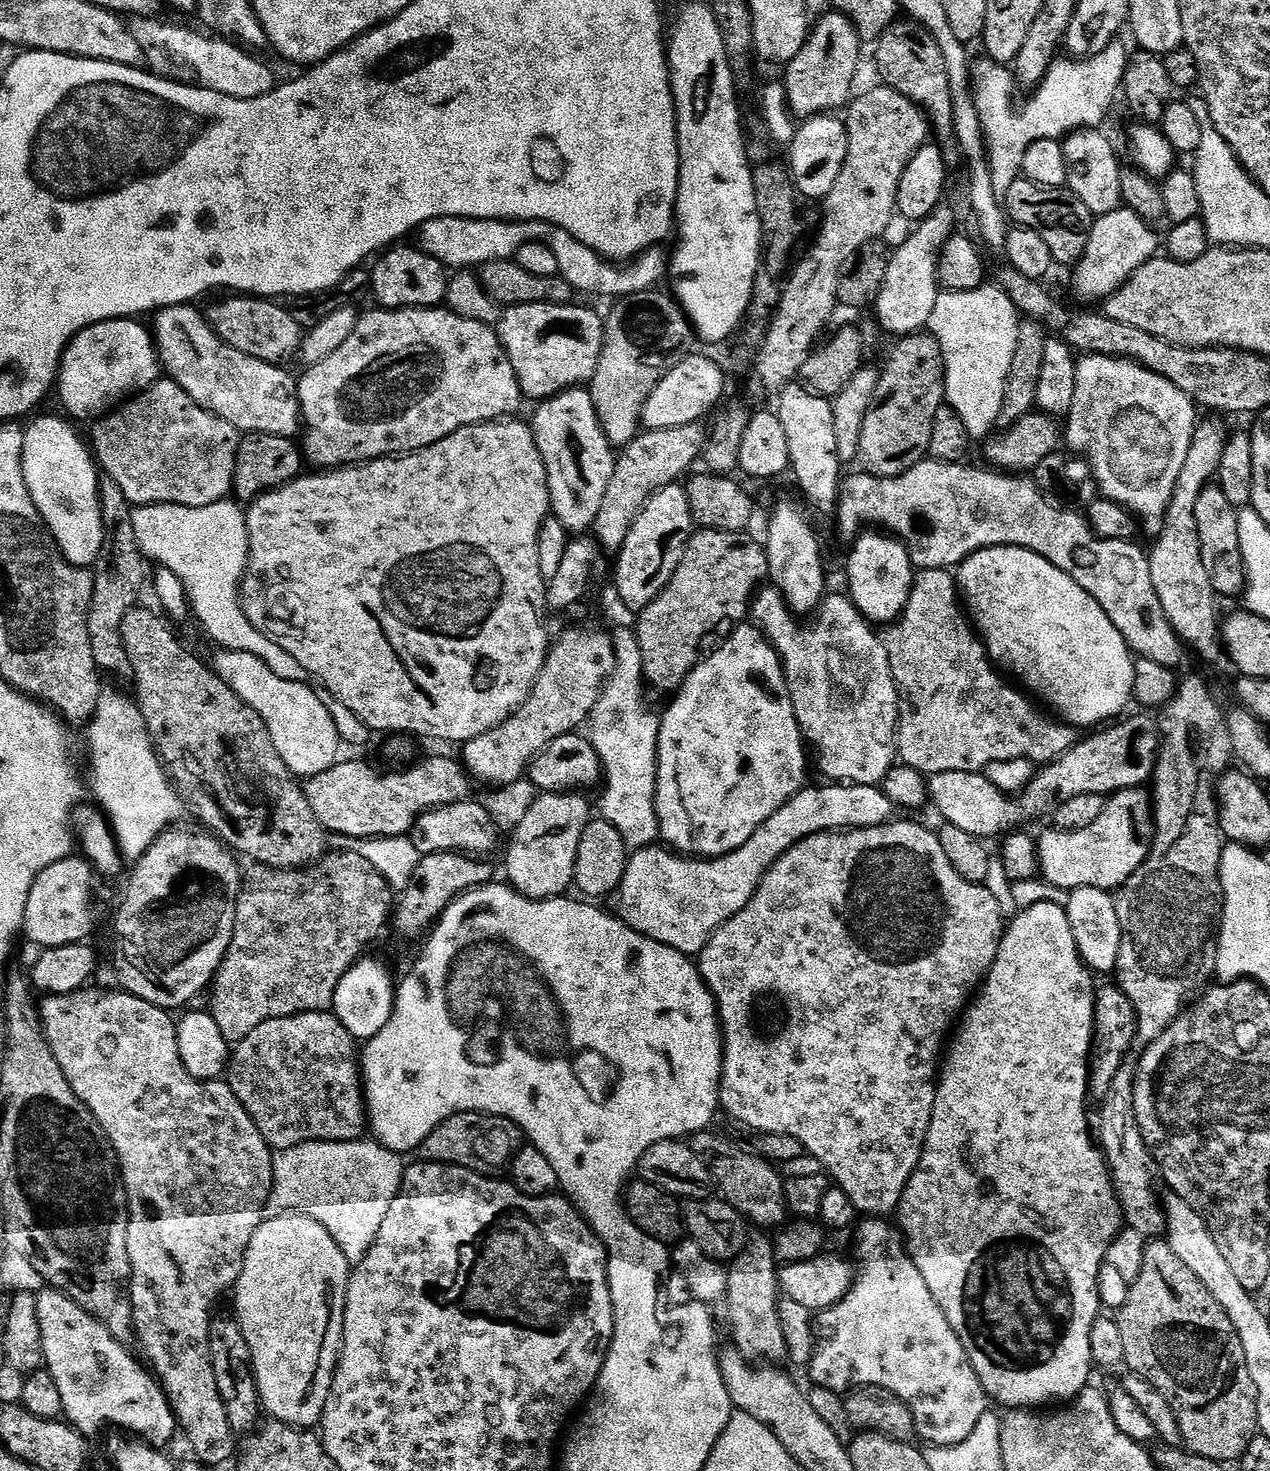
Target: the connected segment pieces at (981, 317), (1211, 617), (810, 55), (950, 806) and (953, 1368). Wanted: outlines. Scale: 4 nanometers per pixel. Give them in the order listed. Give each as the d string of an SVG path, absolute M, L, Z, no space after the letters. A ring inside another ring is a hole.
M999 286L965 292L944 290L938 302L934 302L934 314L930 314L927 331L942 346L944 399L947 407L953 408L958 418L966 422L966 430L973 441L983 441L997 427L1011 362L1018 346L1020 322L1014 302L1010 302Z
M1216 414L1209 415L1209 420L1201 419L1196 426L1196 433L1194 438L1190 442L1190 454L1186 454L1186 462L1182 466L1182 474L1178 474L1178 482L1176 483L1176 489L1172 495L1172 502L1168 507L1168 513L1164 520L1164 529L1160 532L1159 536L1155 539L1153 548L1150 548L1148 552L1148 561L1150 562L1150 578L1154 578L1154 590L1158 590L1158 602L1162 602L1162 610L1166 614L1166 618L1170 622L1170 626L1176 631L1176 635L1184 641L1185 645L1189 649L1192 648L1200 656L1205 656L1206 659L1212 660L1216 655L1221 655L1222 652L1222 628L1218 623L1218 616L1216 620L1216 603L1218 603L1218 597L1214 586L1210 582L1210 574L1206 574L1206 565L1202 562L1202 542L1200 541L1200 535L1198 534L1198 521L1194 518L1194 506L1198 503L1198 496L1202 494L1204 488L1209 487L1210 481L1217 475L1219 470L1219 464L1222 462L1223 451L1226 450L1227 442L1230 437L1230 429L1223 424L1221 417Z
M828 10L817 24L815 21L801 52L783 69L782 83L788 109L797 121L839 113L853 99L852 87L856 84L856 71L860 68L860 47L862 41L848 16Z
M1140 715L1144 716L1121 719L1103 730L1085 735L1088 736L1085 740L1083 737L1054 763L1043 765L1033 775L1028 787L1019 793L1018 799L1015 795L998 790L987 775L978 772L940 772L928 780L931 807L936 807L944 815L944 824L958 826L958 830L966 830L966 834L981 838L1004 838L1021 827L1020 820L1055 817L1056 811L1070 802L1070 798L1078 798L1078 794L1098 794L1107 798L1114 792L1147 785L1156 774L1156 763L1160 757L1160 725L1153 717L1152 720L1148 717L1151 715Z
M884 1218L863 1222L855 1229L860 1259L856 1281L842 1302L814 1320L816 1353L810 1365L811 1383L841 1394L857 1388L890 1390L910 1406L917 1437L924 1439L925 1445L958 1446L974 1434L978 1418L989 1411L988 1396L958 1334L954 1334L954 1326L914 1266L903 1235Z

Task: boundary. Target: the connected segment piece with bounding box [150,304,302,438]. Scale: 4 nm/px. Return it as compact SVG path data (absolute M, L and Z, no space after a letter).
M175 304L169 308L162 308L155 313L153 324L150 324L150 331L156 341L156 353L160 355L160 362L163 371L166 373L167 379L174 381L178 386L182 386L182 390L186 390L186 394L190 394L190 398L194 398L194 402L198 402L198 406L202 406L202 410L206 410L210 414L214 414L218 418L222 418L226 422L230 422L230 426L234 426L236 431L241 434L250 432L261 432L262 434L274 434L275 436L291 436L299 437L302 432L302 417L300 414L300 390L298 387L297 377L288 373L287 367L279 364L271 364L270 362L262 362L258 358L250 358L250 354L242 354L242 350L234 350L234 346L226 346L226 342L222 342L222 338L218 338L218 334L208 324L208 317L203 311L200 312L196 306L192 304Z

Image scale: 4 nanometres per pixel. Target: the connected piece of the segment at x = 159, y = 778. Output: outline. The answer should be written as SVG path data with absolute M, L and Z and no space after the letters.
M101 691L96 715L86 731L88 748L92 751L95 803L108 817L125 861L141 860L163 832L183 821L180 819L186 813L184 798L168 777L140 713L140 706L131 695Z

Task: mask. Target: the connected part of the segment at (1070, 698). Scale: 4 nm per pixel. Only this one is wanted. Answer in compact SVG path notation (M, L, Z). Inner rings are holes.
M984 548L959 565L958 588L967 615L984 641L988 659L997 669L1013 672L1019 683L1037 701L1045 700L1063 723L1077 730L1092 730L1115 721L1119 712L1133 703L1136 660L1132 649L1118 634L1118 626L1106 618L1106 610L1046 558L1025 548Z

